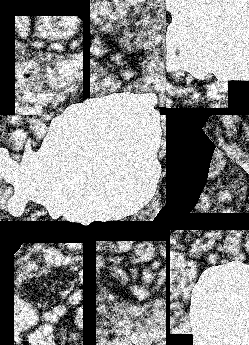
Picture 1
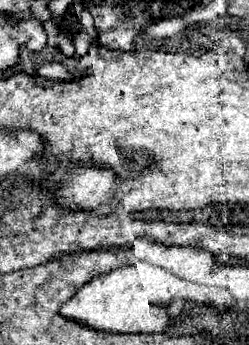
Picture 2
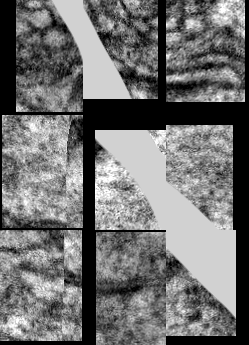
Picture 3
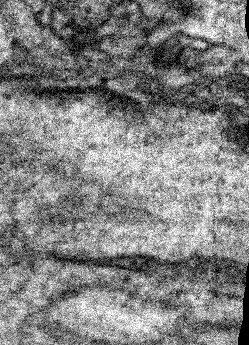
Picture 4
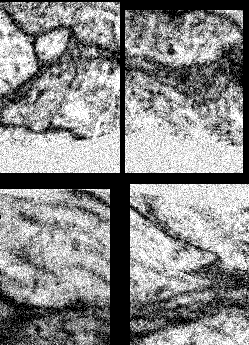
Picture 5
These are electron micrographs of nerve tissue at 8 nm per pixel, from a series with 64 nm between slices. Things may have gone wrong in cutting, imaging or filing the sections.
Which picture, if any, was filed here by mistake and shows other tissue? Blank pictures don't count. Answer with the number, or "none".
1

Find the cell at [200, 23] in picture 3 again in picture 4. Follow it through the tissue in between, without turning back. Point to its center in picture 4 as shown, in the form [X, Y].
[52, 42]

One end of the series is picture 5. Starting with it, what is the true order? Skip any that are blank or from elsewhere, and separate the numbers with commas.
5, 2, 4, 3

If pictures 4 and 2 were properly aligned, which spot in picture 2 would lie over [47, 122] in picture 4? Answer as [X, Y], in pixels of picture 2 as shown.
[54, 113]

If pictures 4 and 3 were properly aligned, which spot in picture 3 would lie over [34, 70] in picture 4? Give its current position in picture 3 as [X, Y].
[198, 60]

